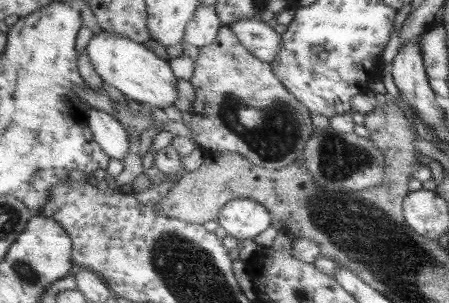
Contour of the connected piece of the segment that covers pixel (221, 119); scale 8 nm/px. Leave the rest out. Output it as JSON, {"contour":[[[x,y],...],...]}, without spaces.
{"contour":[[[221,27],[217,40],[199,50],[190,82],[197,98],[190,110],[193,116],[189,129],[193,132],[193,140],[204,150],[236,152],[269,170],[285,168],[303,157],[316,128],[311,120],[312,112],[282,84],[273,71],[272,63],[263,62],[247,50],[231,27]]]}

